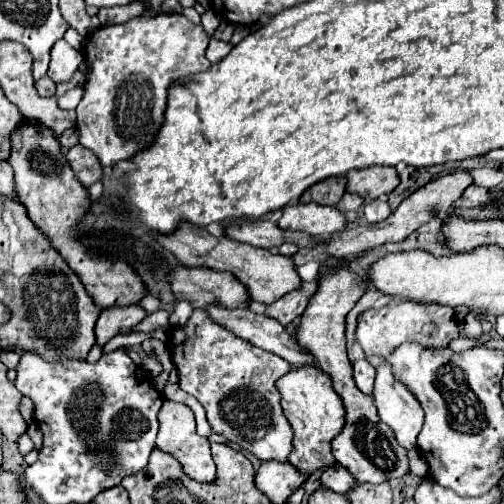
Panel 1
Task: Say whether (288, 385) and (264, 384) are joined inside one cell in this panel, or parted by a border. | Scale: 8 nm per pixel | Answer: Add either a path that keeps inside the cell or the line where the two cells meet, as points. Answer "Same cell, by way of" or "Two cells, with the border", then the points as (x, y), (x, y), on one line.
Two cells, with the border (288, 463), (293, 449), (294, 432), (291, 424), (289, 424), (289, 421), (283, 414), (280, 394), (275, 382), (287, 374), (292, 367)

